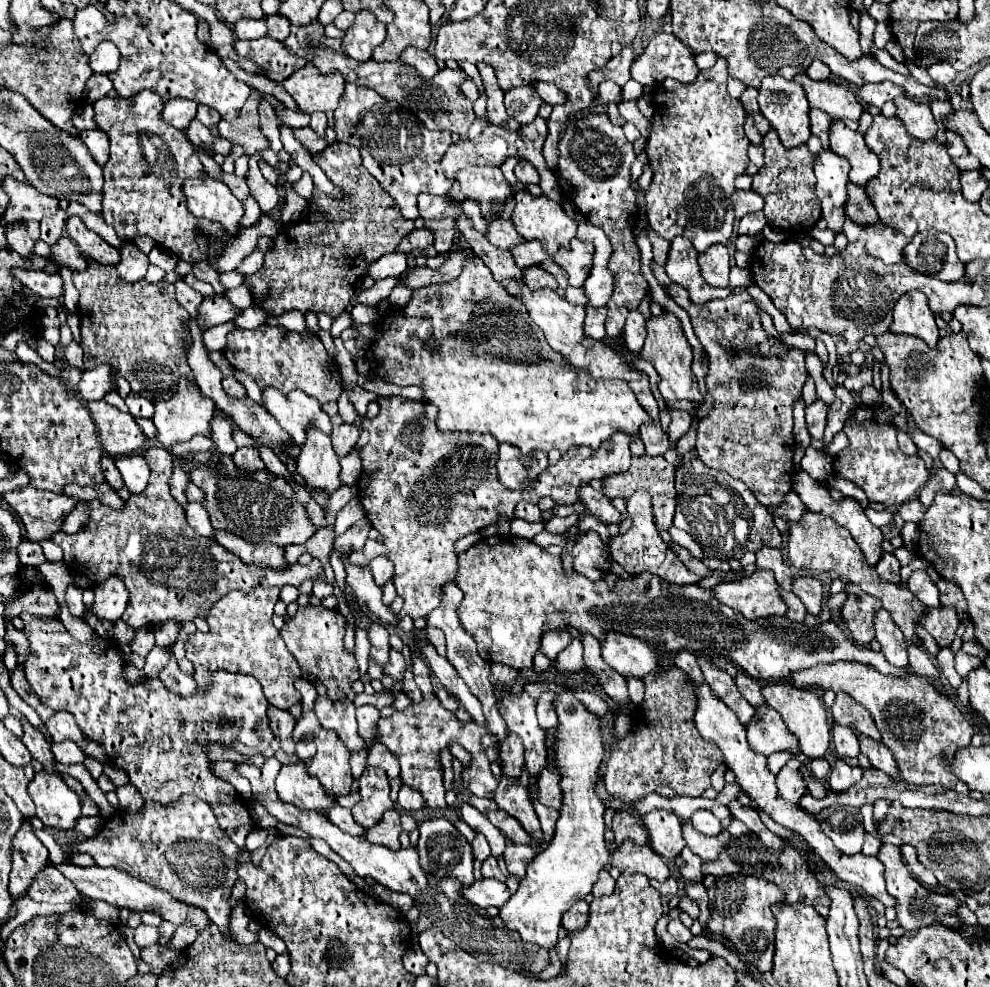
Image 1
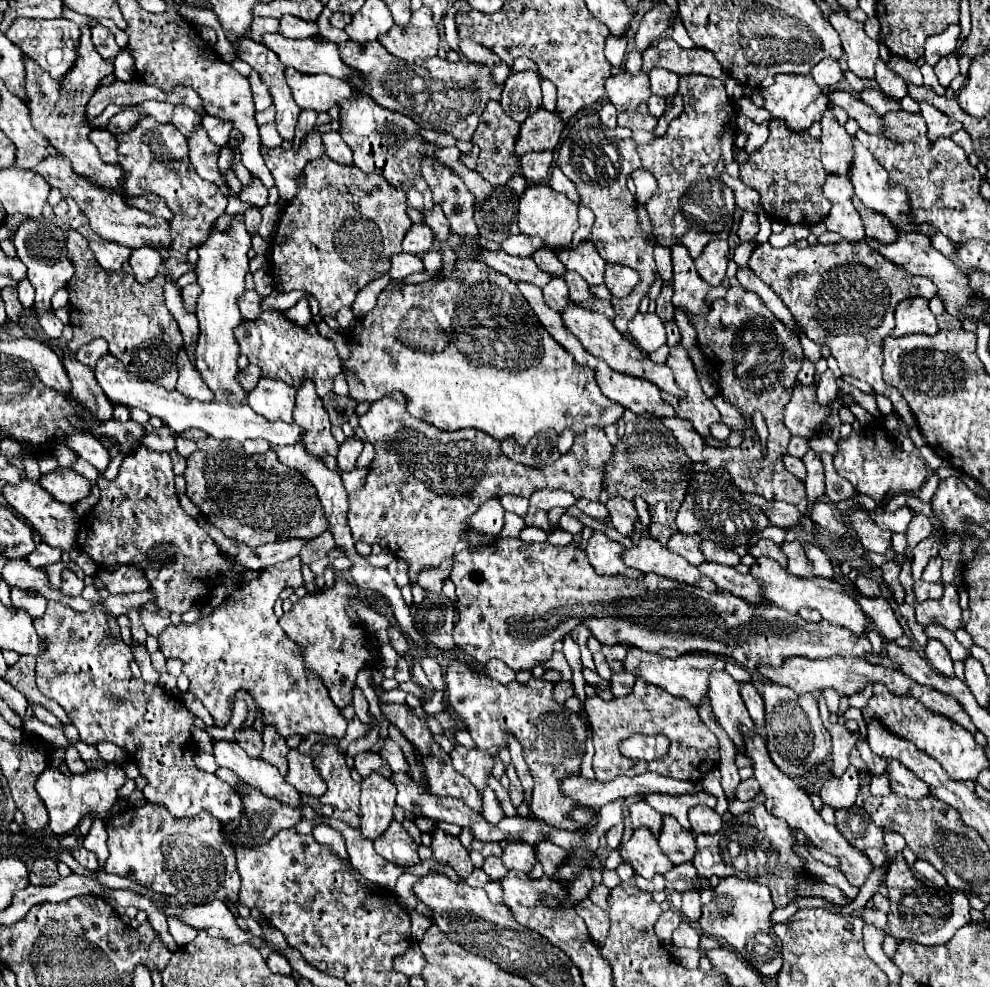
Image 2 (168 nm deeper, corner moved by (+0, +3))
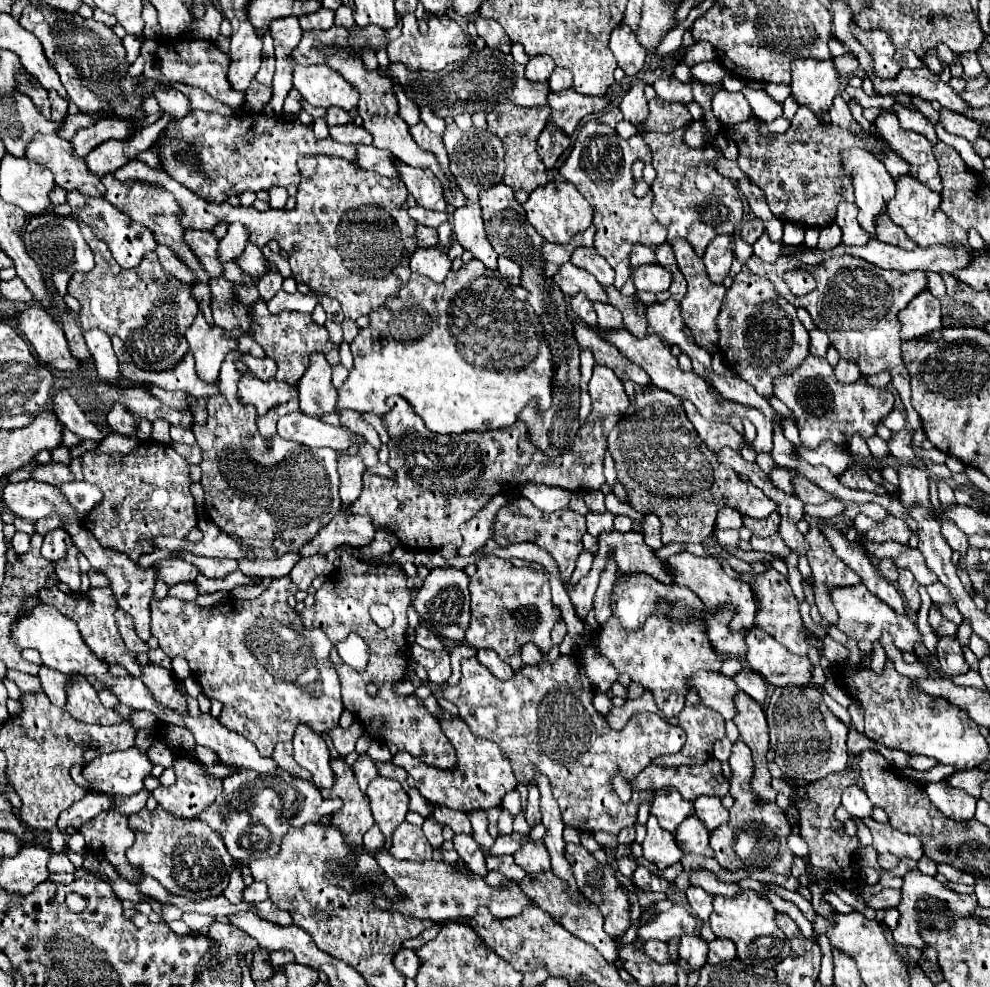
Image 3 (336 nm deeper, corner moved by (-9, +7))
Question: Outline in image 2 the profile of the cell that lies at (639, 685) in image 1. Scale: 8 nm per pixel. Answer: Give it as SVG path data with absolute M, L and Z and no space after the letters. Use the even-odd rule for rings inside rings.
M613 673L611 677L611 693L613 697L623 697L633 691L635 685L635 675L631 673Z

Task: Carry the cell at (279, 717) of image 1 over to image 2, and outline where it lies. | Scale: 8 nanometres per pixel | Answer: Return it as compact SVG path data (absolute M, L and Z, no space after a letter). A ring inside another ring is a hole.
M267 727L263 731L263 743L265 743L265 747L263 747L261 759L265 763L269 763L269 765L275 765L281 771L281 775L285 777L287 775L287 759L285 759L285 755L289 753L289 747L287 747L285 739L281 739L277 735L275 727Z

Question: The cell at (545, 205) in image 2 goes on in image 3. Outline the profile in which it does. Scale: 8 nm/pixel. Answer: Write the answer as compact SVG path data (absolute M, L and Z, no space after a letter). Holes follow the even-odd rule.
M548 181L544 187L536 187L528 201L524 203L526 209L526 219L530 221L530 225L546 239L552 243L568 243L576 233L582 233L584 229L588 229L592 225L592 207L586 201L586 197L582 193L576 191L576 187L568 181L564 183L556 183L556 181Z

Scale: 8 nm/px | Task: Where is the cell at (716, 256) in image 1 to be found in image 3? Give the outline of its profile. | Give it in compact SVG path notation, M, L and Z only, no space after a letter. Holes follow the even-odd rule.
M718 235L718 239L714 239L714 243L710 243L710 247L706 249L704 257L702 257L708 277L714 283L722 283L724 277L730 271L730 265L734 261L734 243L732 243L732 235Z

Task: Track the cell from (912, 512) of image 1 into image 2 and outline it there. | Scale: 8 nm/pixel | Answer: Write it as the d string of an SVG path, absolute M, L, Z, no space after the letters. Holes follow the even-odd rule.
M899 507L899 509L893 511L893 513L881 513L881 515L875 515L875 513L871 511L869 515L871 515L871 519L873 519L881 529L889 529L889 531L893 531L893 533L905 533L905 529L907 529L907 525L909 525L909 521L911 521L911 517L913 517L913 513L911 513L909 507Z

